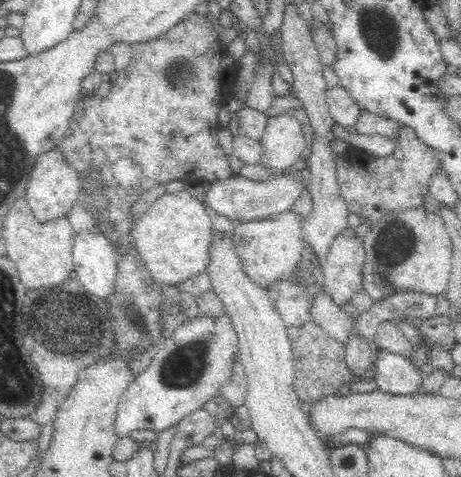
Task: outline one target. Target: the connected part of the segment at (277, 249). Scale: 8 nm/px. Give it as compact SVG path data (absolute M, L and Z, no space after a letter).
M291 210L265 219L235 222L233 227L235 250L242 262L244 273L260 287L268 287L274 279L288 275L300 263L305 241L305 230L300 215Z

